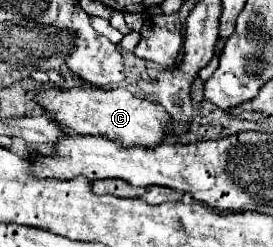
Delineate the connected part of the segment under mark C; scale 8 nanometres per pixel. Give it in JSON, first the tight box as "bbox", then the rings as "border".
{"bbox":[35,87,169,147],"border":[[[73,87],[73,89],[39,89],[35,95],[35,103],[43,107],[51,119],[63,129],[71,129],[81,135],[103,135],[107,139],[125,143],[125,147],[157,147],[167,135],[165,127],[169,127],[169,119],[165,119],[165,111],[155,103],[141,99],[139,95],[131,95],[123,87],[101,89],[101,87]]]}

